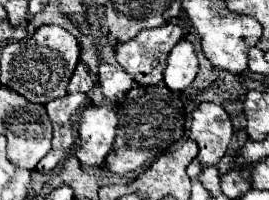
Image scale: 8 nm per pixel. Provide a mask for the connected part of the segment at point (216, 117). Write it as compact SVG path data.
M202 102L192 112L190 138L200 146L198 156L188 164L188 176L196 178L206 166L218 164L232 140L232 122L222 104Z

